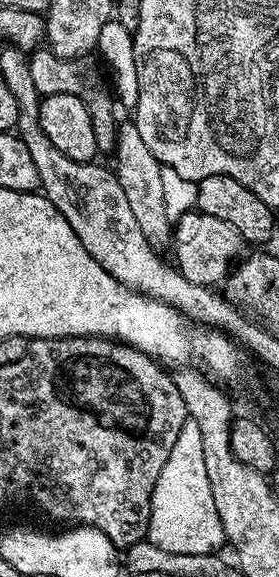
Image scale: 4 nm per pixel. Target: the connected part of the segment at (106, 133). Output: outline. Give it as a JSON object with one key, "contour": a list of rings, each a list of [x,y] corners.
{"contour":[[[40,47],[31,54],[30,64],[32,69],[34,87],[40,93],[41,98],[50,95],[74,95],[82,99],[86,111],[90,111],[90,124],[94,126],[94,139],[97,150],[101,154],[111,154],[116,148],[118,118],[116,111],[118,105],[113,98],[113,91],[105,74],[100,74],[101,66],[95,65],[88,57],[75,57],[74,59],[62,59],[54,55],[47,47]]]}

